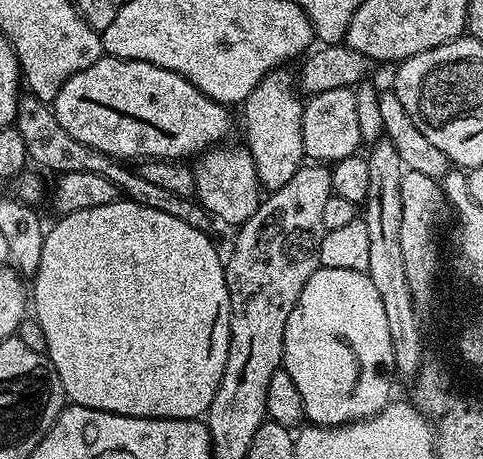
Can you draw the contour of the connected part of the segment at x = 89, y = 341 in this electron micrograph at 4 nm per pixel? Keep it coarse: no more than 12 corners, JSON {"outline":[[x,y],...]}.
{"outline":[[118,198],[45,233],[31,312],[66,401],[204,417],[226,261]]}

